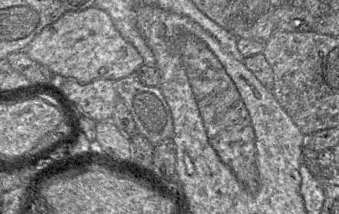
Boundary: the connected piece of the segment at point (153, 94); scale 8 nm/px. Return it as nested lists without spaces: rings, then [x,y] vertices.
[[[131,74],[116,81],[115,89],[132,115],[137,133],[154,146],[172,137],[171,112],[158,87],[148,87]]]

